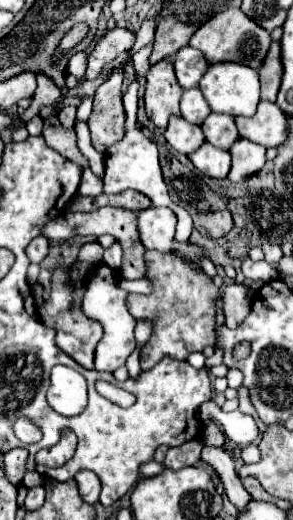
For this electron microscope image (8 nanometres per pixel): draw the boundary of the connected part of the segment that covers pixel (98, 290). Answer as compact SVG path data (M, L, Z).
M99 262L93 266L93 272L89 274L89 280L85 280L85 296L81 302L81 310L85 316L97 320L103 326L103 338L97 344L95 350L95 370L99 372L115 372L119 366L123 366L129 358L129 354L135 350L135 338L133 330L137 320L129 314L127 308L127 296L129 292L121 290L119 284L119 272L109 268L105 262Z

